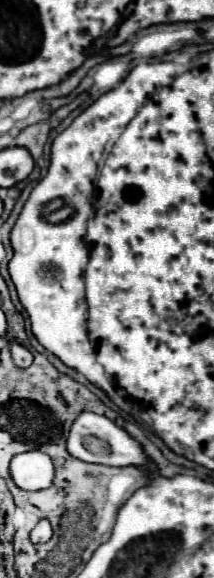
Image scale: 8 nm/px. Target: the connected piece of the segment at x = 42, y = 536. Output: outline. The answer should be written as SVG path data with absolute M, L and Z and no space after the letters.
M41 520L41 522L33 528L33 532L31 532L31 542L33 542L33 544L43 544L43 542L47 542L47 540L51 538L51 534L53 534L51 524L49 524L47 520Z

